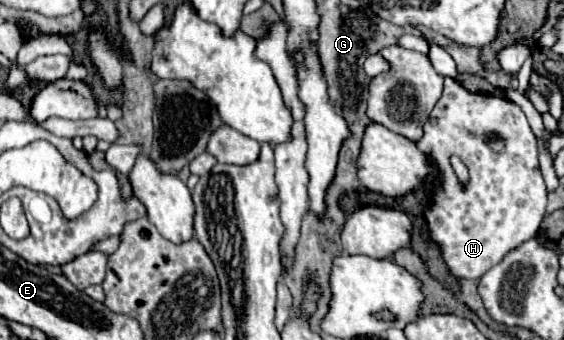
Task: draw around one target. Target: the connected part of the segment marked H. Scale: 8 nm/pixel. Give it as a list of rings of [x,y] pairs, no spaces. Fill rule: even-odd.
[[[445,78],[443,94],[423,124],[423,136],[415,144],[427,156],[427,162],[439,168],[439,174],[443,178],[441,184],[431,194],[431,200],[425,208],[425,220],[431,240],[439,246],[443,262],[457,280],[481,278],[487,270],[499,264],[511,250],[519,248],[523,242],[537,236],[539,224],[545,216],[547,188],[539,170],[535,134],[523,110],[515,102],[495,94],[469,92],[457,80]],[[493,138],[499,138],[505,144],[501,152],[495,152],[491,148]],[[451,154],[457,154],[469,170],[469,180],[465,184],[459,182],[449,164]]]

